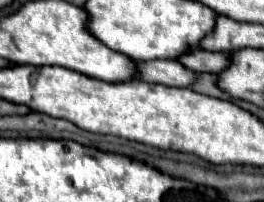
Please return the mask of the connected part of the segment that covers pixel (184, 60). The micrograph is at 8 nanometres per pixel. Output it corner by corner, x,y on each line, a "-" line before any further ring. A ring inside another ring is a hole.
189,51
189,55
181,55
181,65
185,65
187,69
195,71
195,73
221,73
225,69
225,65
229,63
229,55
227,53
211,53
211,51

